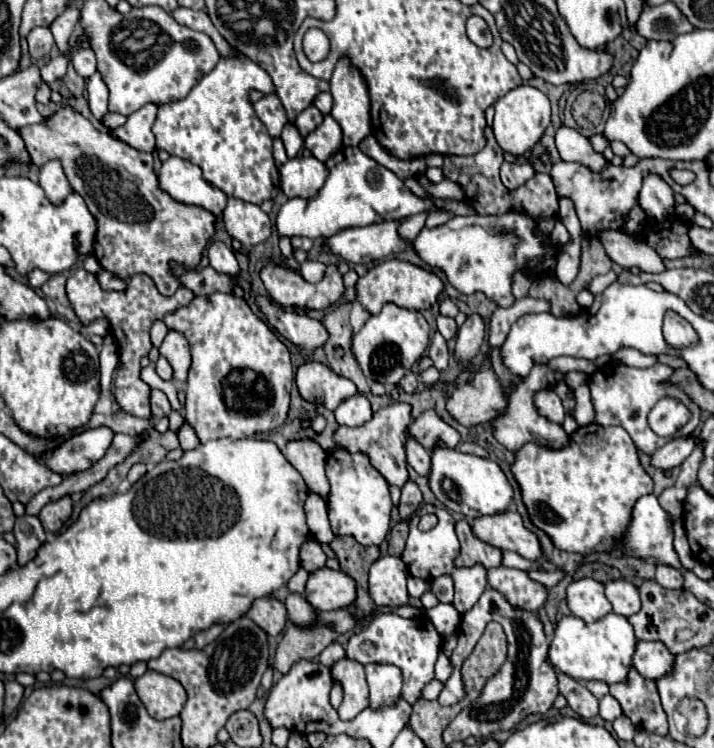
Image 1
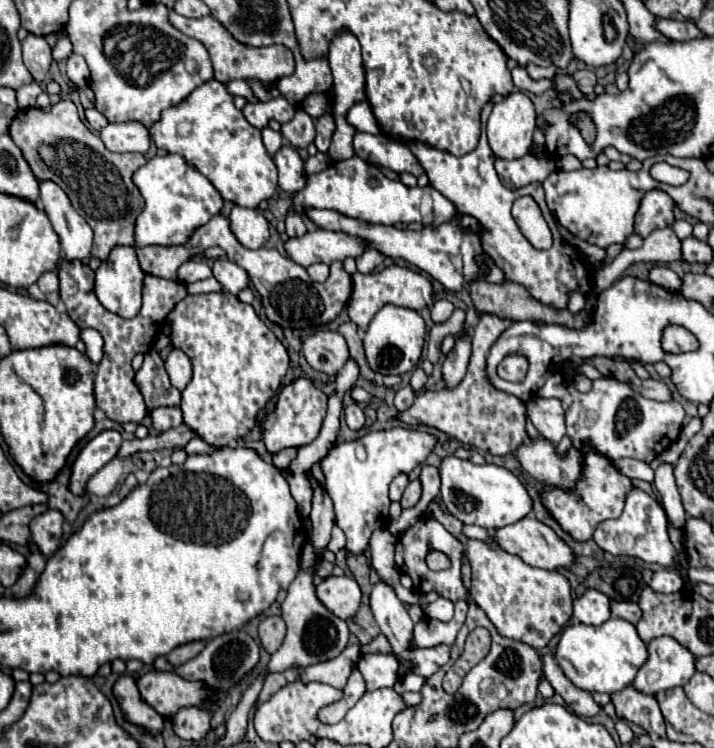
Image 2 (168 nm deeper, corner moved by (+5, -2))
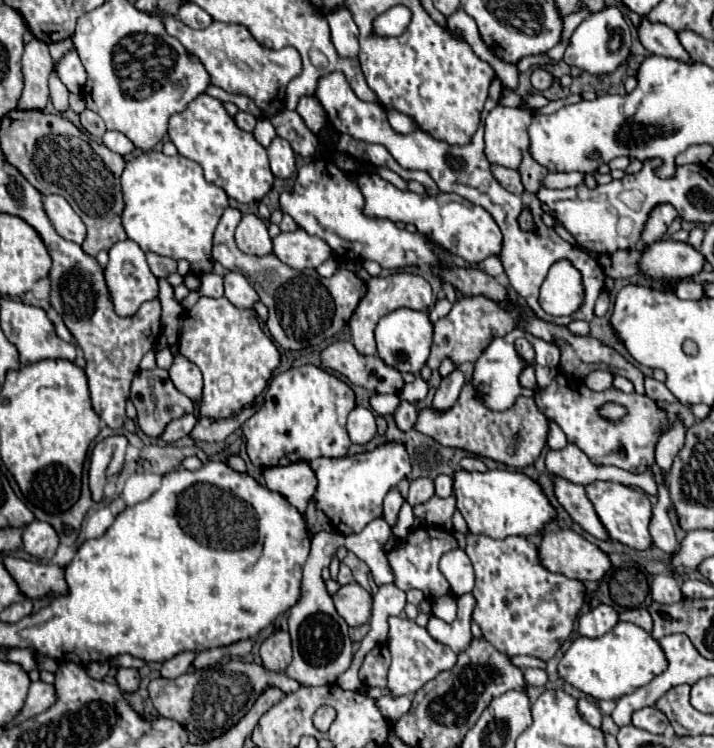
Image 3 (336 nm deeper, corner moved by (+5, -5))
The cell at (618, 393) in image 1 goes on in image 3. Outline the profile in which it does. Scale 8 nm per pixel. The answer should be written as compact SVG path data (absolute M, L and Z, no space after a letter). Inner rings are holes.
M518 339L516 343L518 355L522 357L527 367L523 370L519 381L522 387L528 387L534 391L534 401L538 409L548 417L558 421L562 431L566 433L568 441L578 445L588 459L594 465L616 465L620 469L632 471L632 473L644 473L648 467L654 465L654 449L662 433L670 429L668 413L666 409L658 407L654 399L648 395L638 395L638 393L622 393L618 389L606 389L602 393L590 391L582 381L566 381L566 377L558 375L548 387L540 389L536 385L535 379L535 353L532 343L528 339ZM616 401L626 409L626 415L620 421L610 421L604 415L600 415L600 407L606 403Z

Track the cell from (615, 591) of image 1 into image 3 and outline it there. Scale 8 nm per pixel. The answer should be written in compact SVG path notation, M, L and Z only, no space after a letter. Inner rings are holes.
M626 609L620 613L620 621L628 621L628 623L634 623L638 627L642 627L644 631L650 631L652 629L652 617L646 609Z

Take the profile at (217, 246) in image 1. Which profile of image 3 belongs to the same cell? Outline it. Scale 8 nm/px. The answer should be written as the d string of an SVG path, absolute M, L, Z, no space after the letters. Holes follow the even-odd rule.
M230 271L224 275L224 291L226 291L226 297L240 309L250 309L258 299L248 279L236 271Z

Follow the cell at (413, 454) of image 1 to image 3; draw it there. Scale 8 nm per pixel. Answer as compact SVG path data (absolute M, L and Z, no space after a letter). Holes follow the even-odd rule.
M438 475L434 479L434 487L436 487L436 495L438 497L450 497L452 495L452 477Z

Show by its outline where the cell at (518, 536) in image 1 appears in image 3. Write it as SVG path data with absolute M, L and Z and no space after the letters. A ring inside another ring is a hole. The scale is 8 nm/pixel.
M544 529L540 533L540 543L536 545L536 549L538 549L538 559L542 567L546 567L552 573L560 573L578 581L600 581L604 573L610 569L608 557L596 545L588 543L572 529L558 529L558 531Z

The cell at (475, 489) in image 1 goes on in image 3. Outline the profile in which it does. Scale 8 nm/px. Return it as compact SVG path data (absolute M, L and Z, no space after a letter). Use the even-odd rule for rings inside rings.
M458 469L452 479L456 507L466 519L470 533L488 535L494 539L504 539L508 535L534 537L556 515L540 485L524 473L506 469L492 469L486 473Z

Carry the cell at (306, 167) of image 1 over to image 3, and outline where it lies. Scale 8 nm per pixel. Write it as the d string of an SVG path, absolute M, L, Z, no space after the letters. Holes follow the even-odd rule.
M276 137L270 147L268 147L268 159L270 159L270 169L274 177L278 179L288 179L296 173L296 157L288 141L282 137Z

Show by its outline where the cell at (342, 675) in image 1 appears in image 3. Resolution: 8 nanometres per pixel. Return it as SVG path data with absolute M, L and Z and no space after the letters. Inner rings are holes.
M324 705L314 713L314 727L318 731L328 731L328 727L334 723L334 719L336 719L336 709L332 709L330 705Z

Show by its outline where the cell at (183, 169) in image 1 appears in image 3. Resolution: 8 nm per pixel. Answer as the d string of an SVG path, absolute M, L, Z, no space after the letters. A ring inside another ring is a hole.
M158 151L142 153L126 163L122 173L124 213L122 225L128 239L136 241L142 251L152 251L172 259L186 259L192 263L192 271L202 275L212 267L212 235L220 215L228 207L228 195L206 183L202 167L182 155L168 157Z

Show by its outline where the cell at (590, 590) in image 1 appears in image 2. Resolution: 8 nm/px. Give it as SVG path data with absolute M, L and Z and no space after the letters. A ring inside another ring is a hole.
M588 590L582 598L574 600L574 618L588 626L600 626L612 618L610 600L598 590Z

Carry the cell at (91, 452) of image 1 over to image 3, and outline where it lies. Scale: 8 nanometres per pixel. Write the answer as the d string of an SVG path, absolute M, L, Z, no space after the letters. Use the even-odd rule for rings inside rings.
M112 435L96 443L90 455L90 471L88 471L88 487L92 493L92 501L102 501L102 491L106 485L106 477L120 473L124 463L128 441L124 435Z

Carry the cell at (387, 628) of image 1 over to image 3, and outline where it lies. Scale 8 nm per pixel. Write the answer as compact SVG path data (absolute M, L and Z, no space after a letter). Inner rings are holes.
M468 593L468 595L458 597L456 601L458 601L458 617L452 623L446 623L432 615L426 629L432 639L436 639L442 645L448 645L454 653L460 653L472 641L470 619L472 619L472 609L474 609L474 597Z

